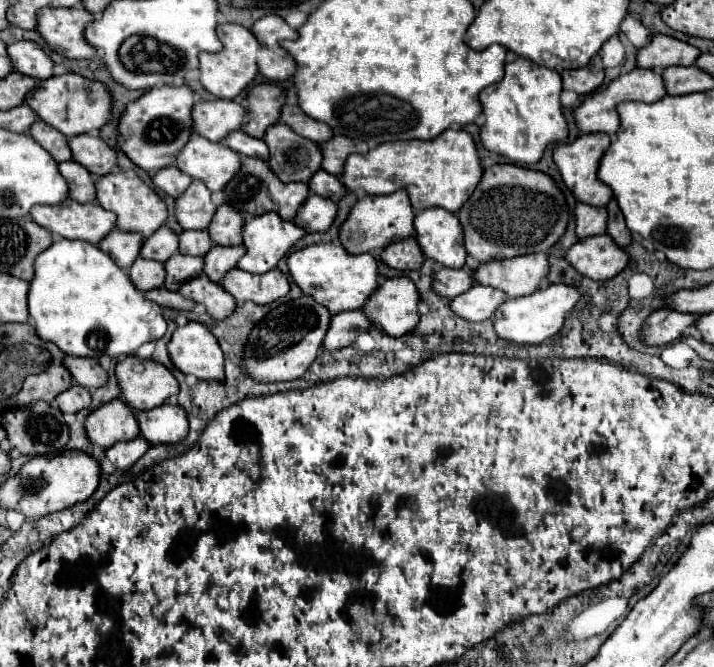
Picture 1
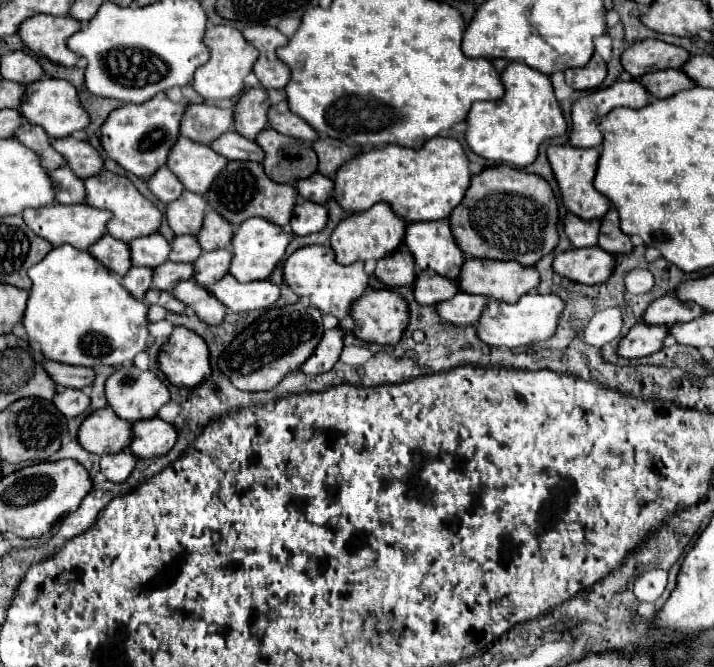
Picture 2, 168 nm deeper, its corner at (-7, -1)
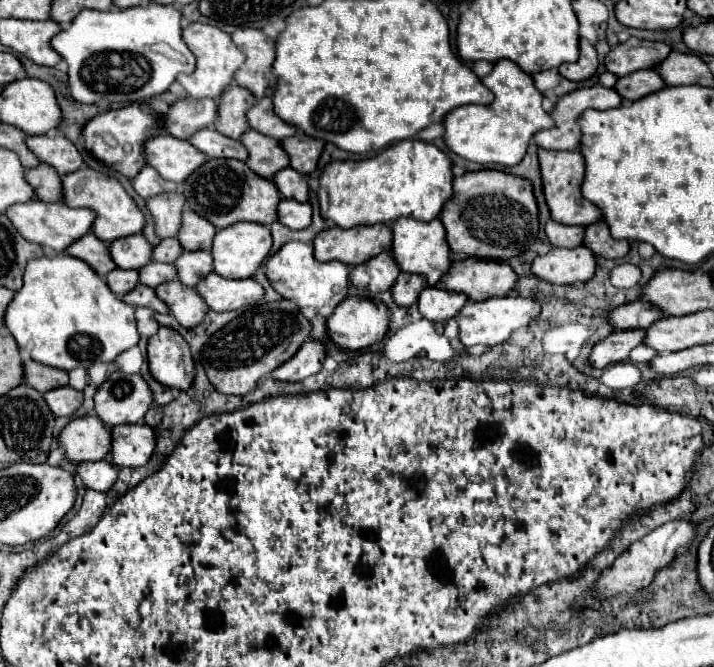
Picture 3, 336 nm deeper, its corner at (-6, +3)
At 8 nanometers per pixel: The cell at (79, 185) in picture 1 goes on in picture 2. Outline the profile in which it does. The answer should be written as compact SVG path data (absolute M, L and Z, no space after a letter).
M60 166L58 170L50 172L54 188L56 188L56 202L60 204L82 204L84 202L84 180L80 180L68 166Z

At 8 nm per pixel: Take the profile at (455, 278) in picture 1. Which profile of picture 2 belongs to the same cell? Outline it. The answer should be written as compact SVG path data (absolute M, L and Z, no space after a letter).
M418 270L414 282L414 296L420 304L438 304L440 300L452 298L460 288L456 280L448 280L444 276L438 276L432 270Z

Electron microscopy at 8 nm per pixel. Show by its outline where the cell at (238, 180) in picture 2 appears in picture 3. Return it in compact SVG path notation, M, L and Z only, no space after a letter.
M207 160L179 186L179 190L185 196L185 208L203 216L215 228L225 228L235 222L257 222L269 226L277 220L277 204L281 200L279 190L271 180L251 172L241 160Z

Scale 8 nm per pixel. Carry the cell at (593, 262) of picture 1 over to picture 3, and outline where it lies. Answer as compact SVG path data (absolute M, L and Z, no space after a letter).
M585 246L567 250L551 248L547 254L537 256L531 264L533 276L549 284L575 284L587 282L595 274L595 256Z

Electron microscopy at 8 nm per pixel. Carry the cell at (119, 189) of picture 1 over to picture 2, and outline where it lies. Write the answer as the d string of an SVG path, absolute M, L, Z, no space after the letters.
M102 170L100 174L84 180L84 184L86 184L86 204L90 204L94 208L110 210L114 214L114 218L108 222L108 232L114 238L118 238L122 242L130 242L134 238L150 236L150 234L158 232L164 214L148 198L144 198L126 176L116 176L116 174L110 174L108 170Z

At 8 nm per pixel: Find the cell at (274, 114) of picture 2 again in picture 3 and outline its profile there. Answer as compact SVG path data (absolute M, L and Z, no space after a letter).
M263 98L263 100L257 100L257 104L247 112L247 122L253 130L265 134L265 136L271 136L275 140L283 140L287 136L293 136L297 130L295 126L279 120L275 114L273 114L273 102L271 98Z

